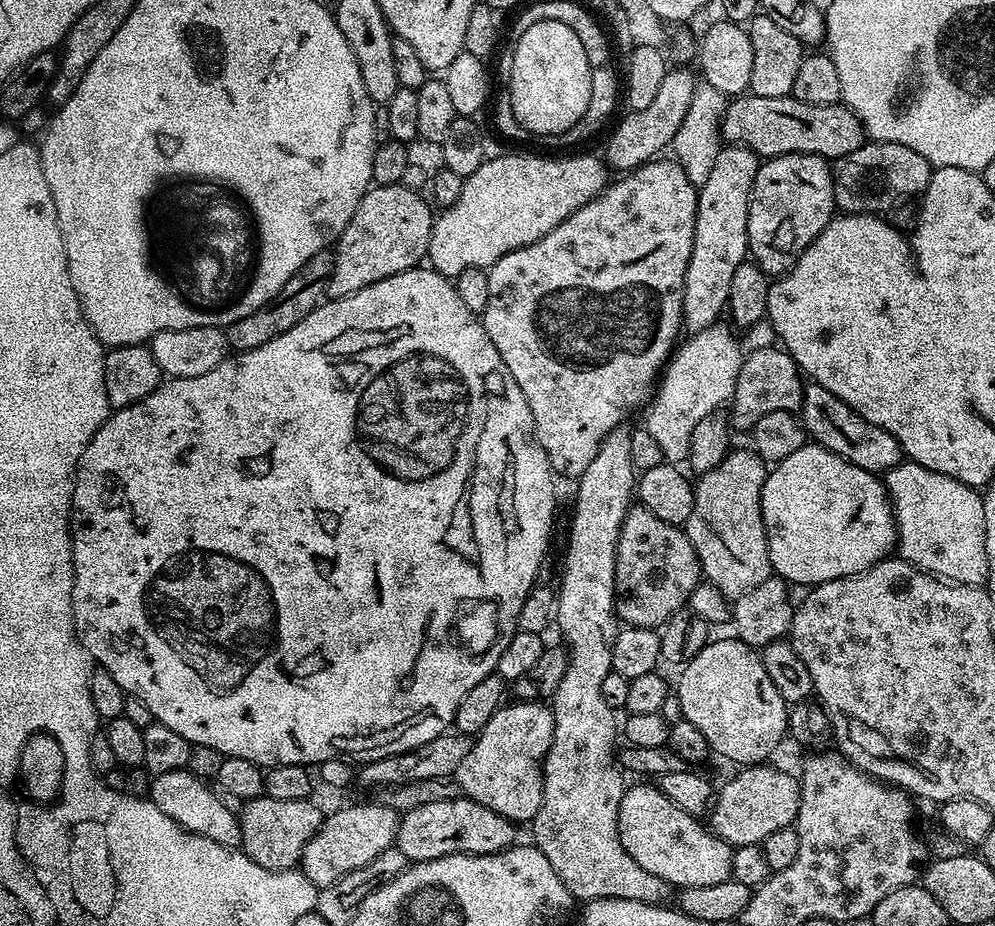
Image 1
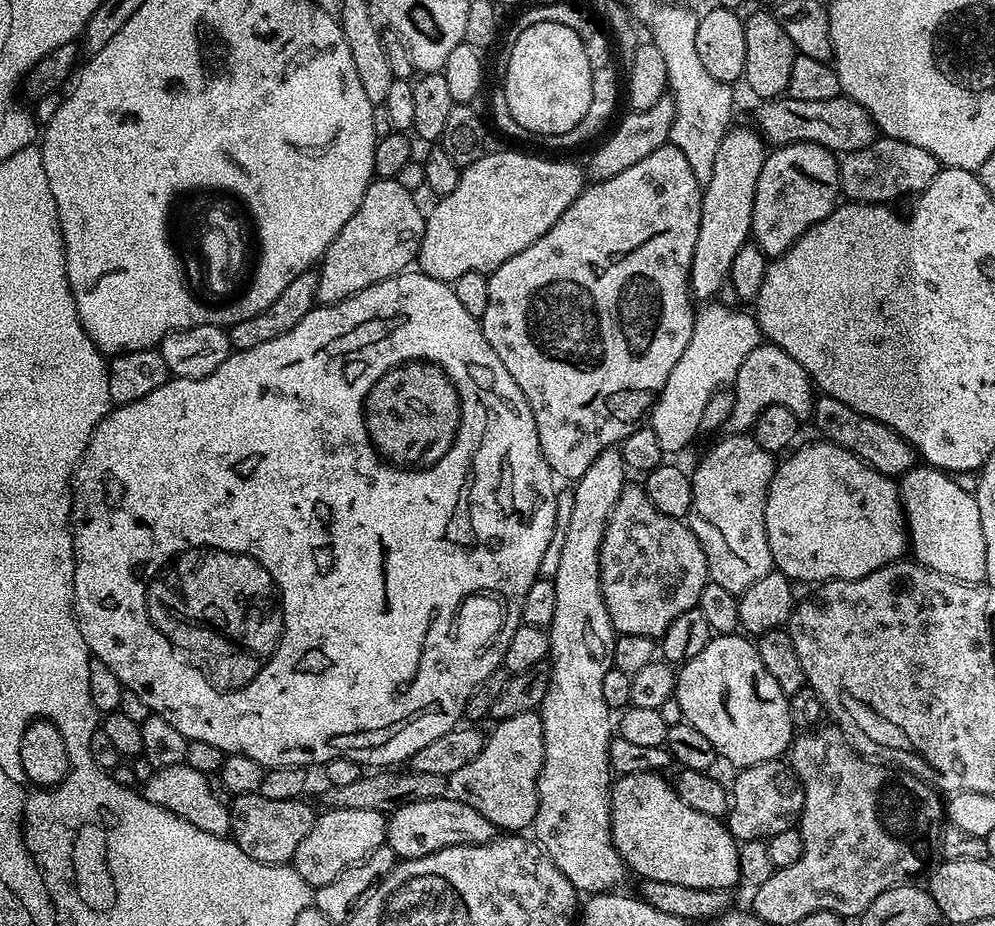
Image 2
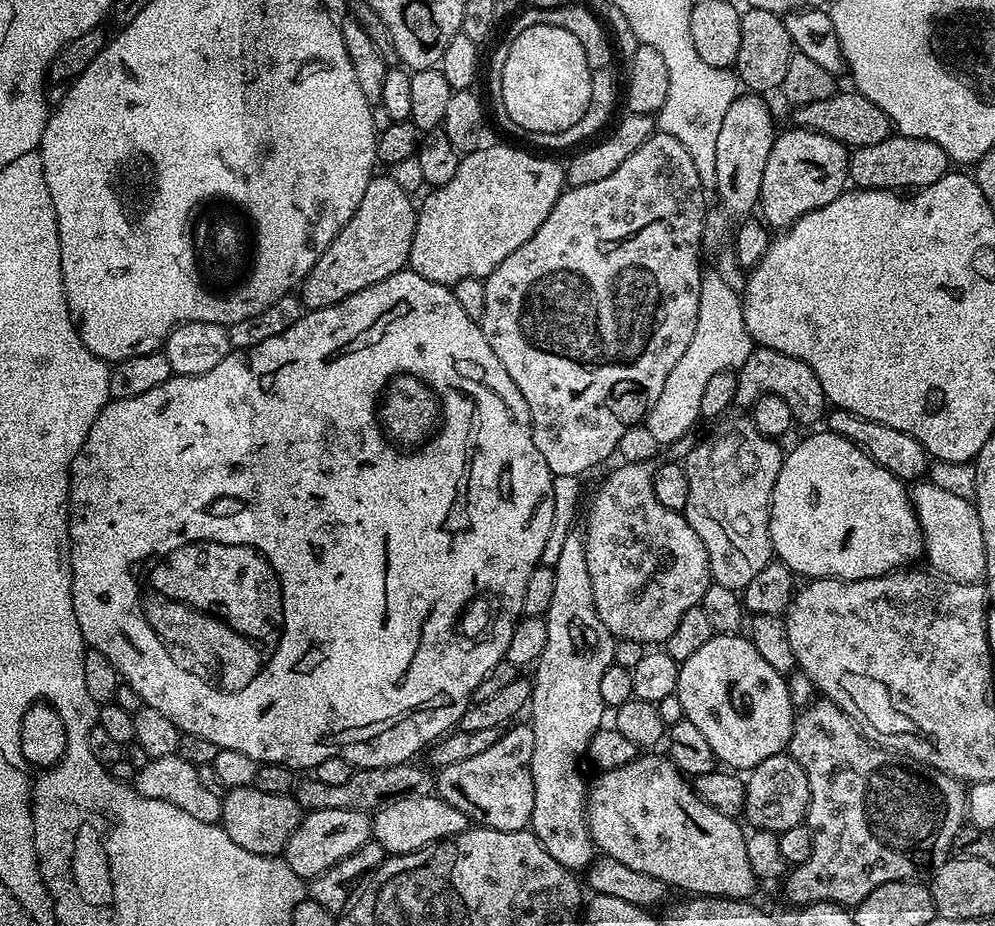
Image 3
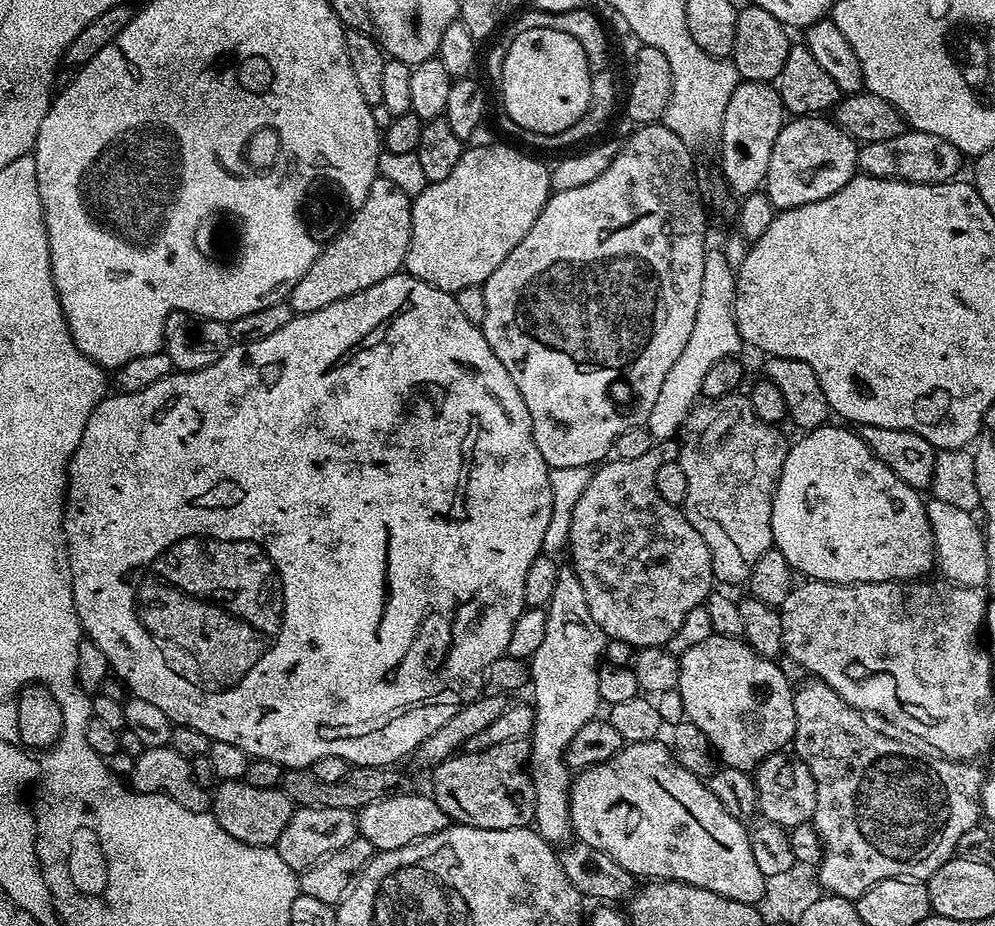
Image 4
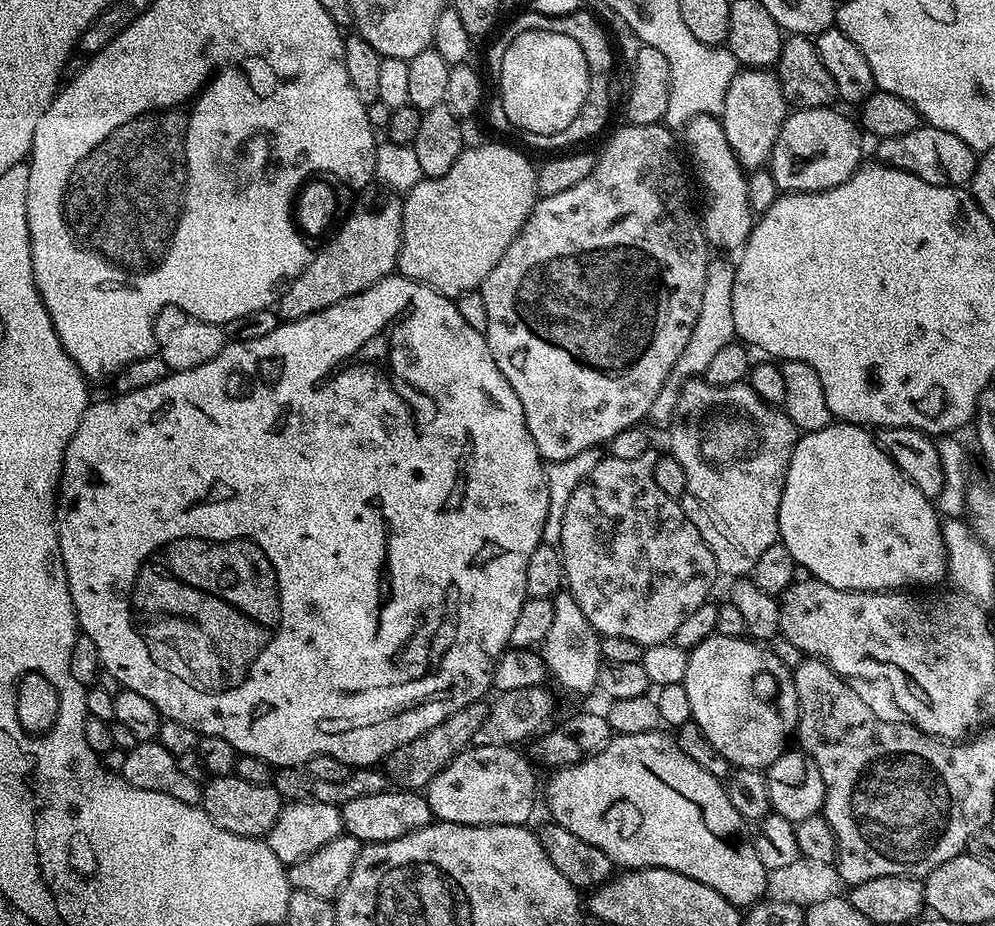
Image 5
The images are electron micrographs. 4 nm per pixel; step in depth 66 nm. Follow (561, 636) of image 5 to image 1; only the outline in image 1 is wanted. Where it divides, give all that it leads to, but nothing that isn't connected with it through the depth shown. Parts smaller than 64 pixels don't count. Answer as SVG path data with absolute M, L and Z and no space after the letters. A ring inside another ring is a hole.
M621 426L615 428L607 438L602 442L602 446L598 450L598 454L594 454L594 462L590 462L590 466L586 466L586 470L575 481L576 484L576 505L572 508L572 522L570 524L570 532L568 534L568 546L564 554L564 569L560 572L560 588L556 592L556 614L554 617L555 627L560 627L560 632L564 635L563 643L566 645L568 653L568 665L566 666L566 674L562 674L562 682L558 682L558 690L550 697L550 707L554 714L554 738L552 745L546 755L544 755L544 793L542 794L542 806L538 810L538 814L532 821L530 821L530 828L532 828L532 836L535 847L542 850L542 854L546 854L546 862L550 862L550 866L554 866L554 874L558 874L558 878L562 878L562 882L566 886L566 890L570 890L570 894L580 902L587 902L596 899L629 899L631 902L642 902L655 905L663 905L664 900L670 892L670 886L662 878L654 878L646 870L642 870L642 866L638 866L638 862L634 862L634 858L630 858L630 854L626 854L626 850L620 841L620 831L618 830L618 810L620 803L624 797L624 790L626 787L625 773L618 767L617 761L614 759L614 749L617 747L616 736L618 740L618 720L616 724L617 713L610 706L606 706L606 702L602 699L602 681L605 680L606 674L612 671L612 647L614 646L614 638L618 631L618 617L616 614L616 579L614 578L614 566L616 565L616 551L618 550L618 534L622 530L622 522L626 518L629 508L634 504L634 493L638 483L638 473L636 468L632 465L630 458L630 446L632 445L632 433L627 427Z

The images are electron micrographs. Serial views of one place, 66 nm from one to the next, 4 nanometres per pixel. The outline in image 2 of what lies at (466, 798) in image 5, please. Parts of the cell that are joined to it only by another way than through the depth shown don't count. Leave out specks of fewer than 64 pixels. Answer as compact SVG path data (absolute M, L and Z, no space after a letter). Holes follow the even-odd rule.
M539 711L514 714L514 718L501 720L495 727L478 758L446 778L447 795L490 818L496 829L516 834L535 821L538 810L538 778L544 761L542 718Z

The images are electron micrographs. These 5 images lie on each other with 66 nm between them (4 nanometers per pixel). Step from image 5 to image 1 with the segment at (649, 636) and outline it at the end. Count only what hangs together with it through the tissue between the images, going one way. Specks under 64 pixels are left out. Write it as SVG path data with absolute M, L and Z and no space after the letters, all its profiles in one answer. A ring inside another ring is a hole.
M642 506L629 508L622 522L622 530L618 534L618 550L614 566L616 614L625 625L659 629L674 613L681 611L687 605L694 586L701 584L700 560L692 545L692 536L684 531L683 527L662 522Z

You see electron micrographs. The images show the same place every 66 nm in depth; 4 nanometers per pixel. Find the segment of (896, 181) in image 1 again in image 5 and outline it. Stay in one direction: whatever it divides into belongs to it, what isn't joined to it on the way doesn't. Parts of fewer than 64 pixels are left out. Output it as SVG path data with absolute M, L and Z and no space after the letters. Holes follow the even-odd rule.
M924 124L910 130L910 134L886 136L875 141L876 156L879 163L898 170L906 170L922 182L930 182L934 186L950 186L959 188L967 185L973 174L976 173L977 153L973 152L962 138L950 134L946 130L938 130L934 126Z

